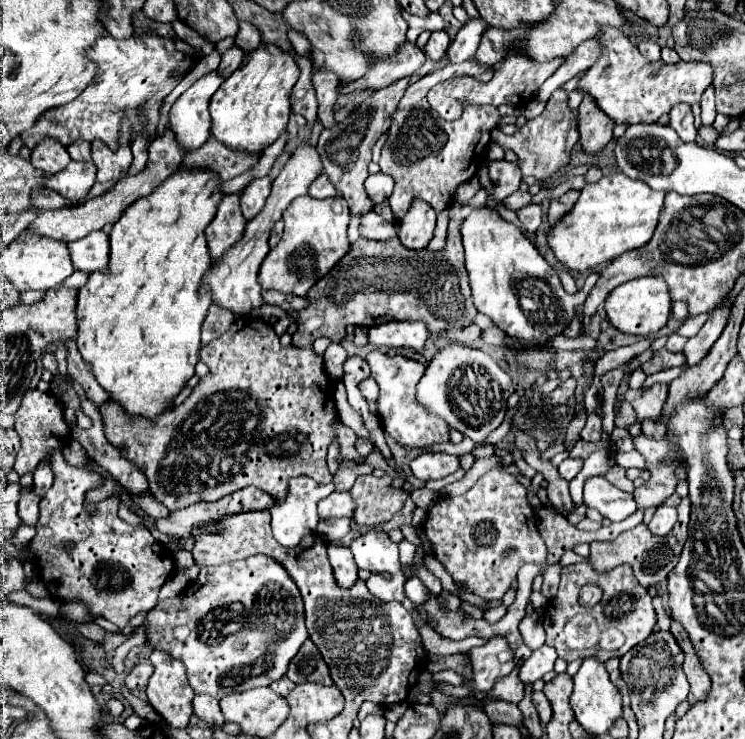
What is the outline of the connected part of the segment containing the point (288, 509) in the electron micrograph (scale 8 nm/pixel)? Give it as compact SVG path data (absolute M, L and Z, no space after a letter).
M294 477L288 481L288 493L282 501L278 501L270 513L272 513L272 533L280 545L294 547L306 533L316 533L318 525L318 513L316 513L316 501L324 499L334 491L334 485L320 485L310 477Z

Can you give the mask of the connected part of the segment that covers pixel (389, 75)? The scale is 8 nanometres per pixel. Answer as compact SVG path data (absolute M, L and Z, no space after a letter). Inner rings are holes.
M406 43L402 45L402 49L398 49L398 53L394 53L394 57L388 57L386 61L378 61L378 65L374 65L374 69L370 69L370 73L366 73L362 81L354 81L354 85L346 85L342 93L350 93L354 89L374 89L374 91L384 89L386 85L392 85L398 79L410 77L424 63L426 63L426 55L414 43Z

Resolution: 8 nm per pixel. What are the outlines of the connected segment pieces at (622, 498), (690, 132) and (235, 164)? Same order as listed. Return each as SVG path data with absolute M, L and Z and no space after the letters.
M592 477L584 485L584 503L598 509L610 521L622 521L638 511L638 503L626 491L620 491L604 477Z
M678 103L670 111L670 127L680 135L682 141L694 141L698 131L694 127L694 113L688 103Z
M210 137L200 149L188 151L188 155L184 157L182 163L194 165L194 167L218 169L222 179L232 179L236 175L250 171L258 161L260 161L260 153L230 149L224 143Z

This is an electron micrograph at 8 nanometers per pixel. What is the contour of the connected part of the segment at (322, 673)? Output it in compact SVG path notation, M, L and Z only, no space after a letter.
M310 639L300 647L296 657L290 661L286 677L294 683L302 683L302 681L314 681L322 685L332 683L328 665L324 663L318 647Z

